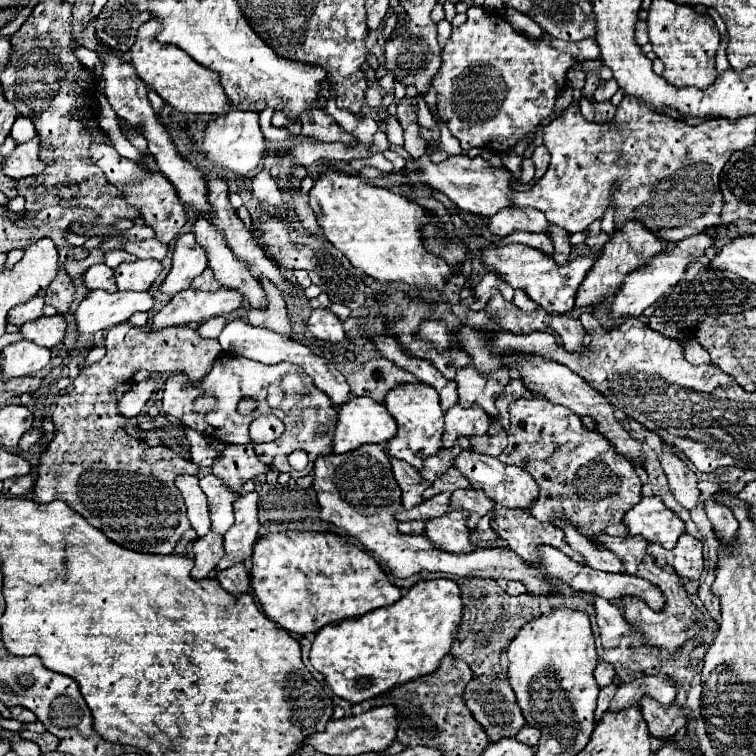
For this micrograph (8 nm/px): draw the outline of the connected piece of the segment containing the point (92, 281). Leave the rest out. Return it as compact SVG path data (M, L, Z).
M98 263L98 265L88 267L86 273L84 273L84 283L86 283L88 289L104 289L108 293L118 291L116 289L116 283L112 279L112 269L106 267L104 263Z

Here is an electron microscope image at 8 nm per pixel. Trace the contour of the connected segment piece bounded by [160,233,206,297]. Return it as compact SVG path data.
M184 233L178 237L172 253L172 269L160 285L160 291L166 295L176 295L186 291L192 285L194 277L198 277L206 269L206 253L196 243L194 233Z

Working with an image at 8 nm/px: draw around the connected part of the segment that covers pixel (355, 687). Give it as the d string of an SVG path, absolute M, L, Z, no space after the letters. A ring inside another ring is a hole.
M418 581L390 607L322 627L312 643L310 663L324 675L334 695L354 705L368 701L406 681L434 673L440 659L452 649L462 623L462 609L462 593L456 581Z

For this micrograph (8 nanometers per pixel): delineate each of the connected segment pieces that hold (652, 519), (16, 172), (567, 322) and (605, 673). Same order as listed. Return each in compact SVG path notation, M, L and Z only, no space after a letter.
M642 497L642 501L624 515L630 535L642 535L650 543L672 549L684 533L684 523L658 497Z
M32 137L30 141L18 145L10 157L4 159L4 173L12 179L22 179L30 175L40 175L44 171L42 161L38 159L40 137Z
M554 315L550 321L550 327L562 337L564 349L568 353L580 353L584 347L584 337L586 337L586 329L582 327L582 323L570 315Z
M600 661L598 667L596 667L596 671L594 671L594 677L596 677L598 687L610 685L614 681L614 667L610 663L606 663L606 661Z

